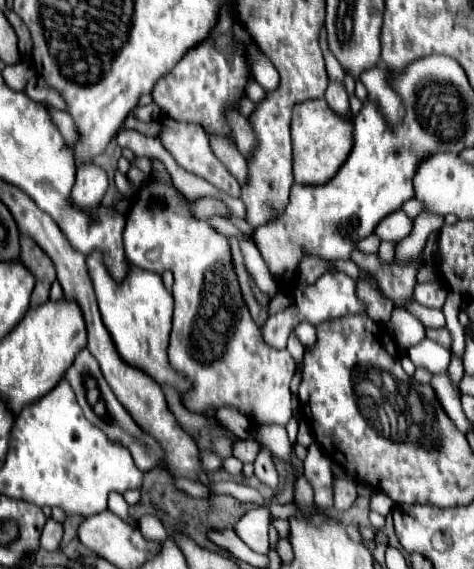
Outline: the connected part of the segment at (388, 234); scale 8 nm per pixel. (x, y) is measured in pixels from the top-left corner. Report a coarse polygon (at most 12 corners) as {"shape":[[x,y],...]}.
{"shape":[[401,209],[387,215],[375,235],[399,243],[409,235],[413,219]]}

